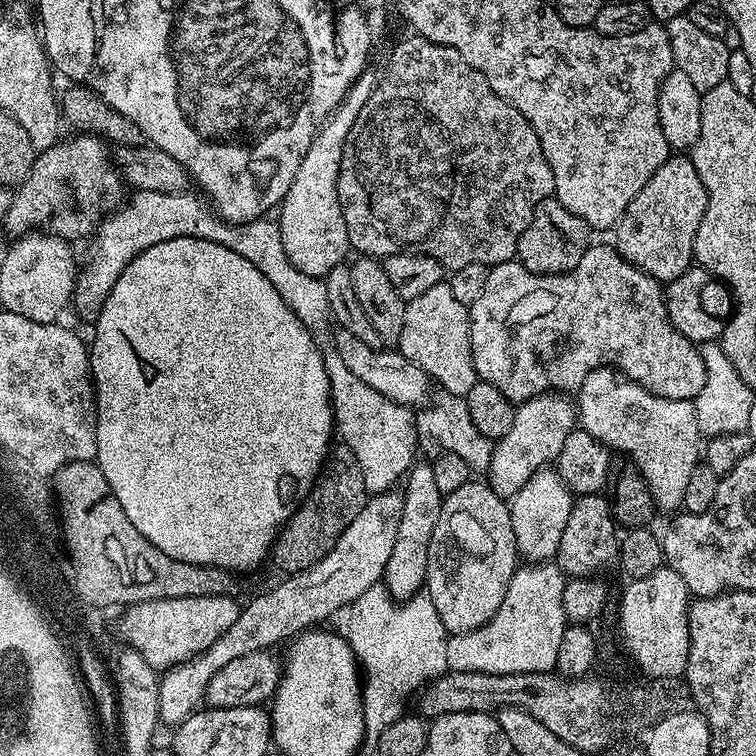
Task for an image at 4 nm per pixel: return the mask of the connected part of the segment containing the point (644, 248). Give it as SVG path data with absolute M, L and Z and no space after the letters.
M684 154L669 155L667 162L654 170L650 182L638 190L634 202L626 206L614 229L616 251L655 280L667 282L678 278L678 274L693 267L692 247L702 214L706 214L707 201L706 186L702 186L691 158Z

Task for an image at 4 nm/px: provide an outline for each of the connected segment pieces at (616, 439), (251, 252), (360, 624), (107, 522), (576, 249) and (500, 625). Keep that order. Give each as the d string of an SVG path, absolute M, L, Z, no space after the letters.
M611 366L595 368L582 382L578 390L579 396L579 427L594 438L598 438L598 442L605 444L613 453L627 454L638 466L642 478L646 478L657 509L661 513L672 511L675 513L684 503L686 486L690 482L690 474L694 474L694 466L702 460L702 437L695 403L690 400L671 400L650 394L641 384L621 376Z
M133 191L126 202L105 219L94 236L96 253L85 268L83 265L76 278L76 287L72 289L71 307L76 308L77 314L88 322L95 322L102 314L102 306L106 306L106 298L110 290L114 290L114 282L118 282L122 270L126 270L126 266L144 250L150 250L150 246L170 242L170 238L202 238L206 242L218 242L218 246L226 246L234 250L234 254L242 254L246 262L254 262L254 266L270 278L270 286L282 294L282 302L294 310L308 333L317 341L324 342L330 325L326 286L321 277L302 274L302 270L286 258L279 223L272 218L261 218L245 224L227 224L199 195L192 195L188 192L158 194Z
M383 585L366 590L346 612L345 637L364 669L363 751L375 753L383 731L405 713L404 704L413 694L449 669L448 640L450 634L442 625L434 604L426 594L417 594L406 601L395 601Z
M83 460L82 462L74 462L62 466L56 471L54 479L54 496L58 501L58 520L62 525L62 534L68 540L71 540L72 554L75 556L77 564L77 575L80 575L80 590L88 598L88 600L99 601L99 604L111 604L112 601L128 601L133 600L135 604L141 604L147 600L161 600L162 598L190 598L191 596L230 596L239 597L240 588L236 585L237 577L229 574L227 571L219 568L210 568L203 564L191 564L190 562L182 562L181 560L172 560L162 550L158 550L158 546L154 546L142 534L138 534L138 526L134 526L134 522L130 522L130 518L126 518L126 510L122 510L122 502L118 502L118 498L114 498L114 494L110 490L110 482L106 482L106 474L102 474L99 464L91 460Z
M549 198L537 206L526 230L522 230L522 234L518 238L516 256L519 263L526 266L526 270L537 272L539 276L556 276L559 272L574 270L574 266L578 266L578 262L582 262L582 254L586 254L590 243L588 235L590 235L589 226L586 222L582 222L582 218L578 218L578 214L570 214L570 210L566 210L566 206L562 206L554 198Z
M528 562L517 567L494 618L470 633L473 650L484 652L485 658L492 660L490 670L494 674L530 674L555 669L558 645L566 627L562 610L565 579L552 562Z

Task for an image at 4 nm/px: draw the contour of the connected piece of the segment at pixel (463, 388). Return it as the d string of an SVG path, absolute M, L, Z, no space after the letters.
M447 282L430 286L430 290L418 294L418 298L407 301L402 318L402 334L398 350L414 366L428 375L429 381L441 384L449 396L467 397L477 382L474 358L470 346L469 305L454 298Z

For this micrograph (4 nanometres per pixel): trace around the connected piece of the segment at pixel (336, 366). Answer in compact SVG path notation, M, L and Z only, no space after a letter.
M335 350L324 352L324 365L335 431L342 443L354 450L354 458L362 466L362 478L366 478L366 490L370 494L393 491L407 477L418 456L413 409L386 398L378 390L370 390L362 378L346 370L346 362Z

